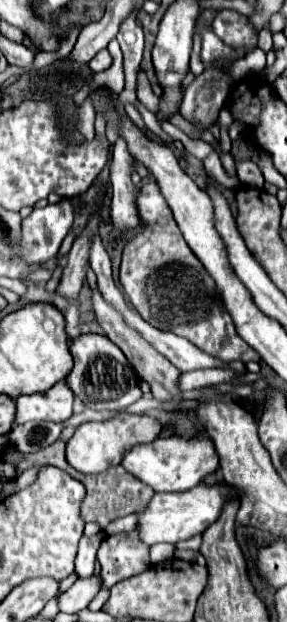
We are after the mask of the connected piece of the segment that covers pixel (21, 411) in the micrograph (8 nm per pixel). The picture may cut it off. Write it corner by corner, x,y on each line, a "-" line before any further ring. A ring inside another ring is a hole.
64,381
56,383
44,393
20,395
16,399
16,425
28,421
56,421
62,423
72,417
74,393

